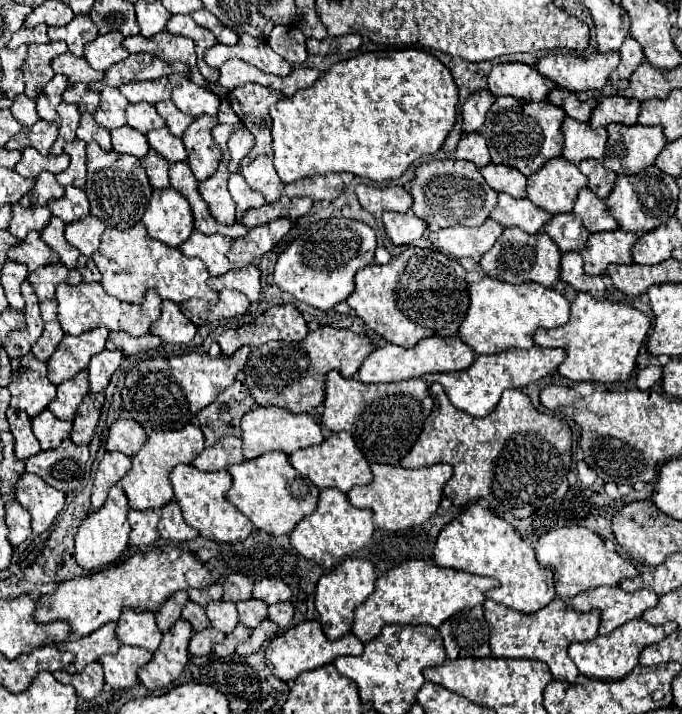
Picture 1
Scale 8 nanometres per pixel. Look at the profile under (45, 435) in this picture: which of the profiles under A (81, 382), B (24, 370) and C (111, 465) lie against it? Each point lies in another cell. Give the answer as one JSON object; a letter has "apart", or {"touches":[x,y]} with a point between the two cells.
{"A":{"touches":[58,417]},"B":{"touches":[38,412]},"C":"apart"}

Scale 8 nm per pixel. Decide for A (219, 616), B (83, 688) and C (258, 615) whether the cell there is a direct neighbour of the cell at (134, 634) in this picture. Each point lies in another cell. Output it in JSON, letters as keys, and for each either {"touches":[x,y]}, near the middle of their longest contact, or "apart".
{"A":"apart","B":"apart","C":"apart"}

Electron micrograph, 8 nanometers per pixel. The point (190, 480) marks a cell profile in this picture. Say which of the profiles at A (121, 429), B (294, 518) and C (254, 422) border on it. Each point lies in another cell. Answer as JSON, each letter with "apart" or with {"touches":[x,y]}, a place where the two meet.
{"A":"apart","B":{"touches":[235,505]},"C":"apart"}

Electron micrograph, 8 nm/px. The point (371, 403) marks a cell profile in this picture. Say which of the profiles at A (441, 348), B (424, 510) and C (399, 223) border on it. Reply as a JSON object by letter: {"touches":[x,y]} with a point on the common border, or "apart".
{"A":{"touches":[387,382]},"B":{"touches":[384,463]},"C":"apart"}

